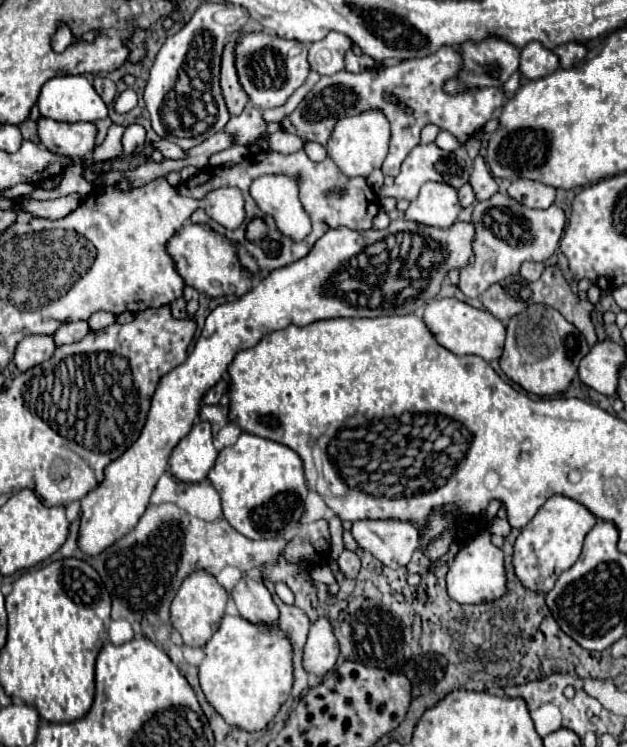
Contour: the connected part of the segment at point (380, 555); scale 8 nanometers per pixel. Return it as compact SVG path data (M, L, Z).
M355 521L351 533L363 551L369 551L385 567L391 569L407 565L413 551L419 547L419 533L413 525L409 525L409 521Z

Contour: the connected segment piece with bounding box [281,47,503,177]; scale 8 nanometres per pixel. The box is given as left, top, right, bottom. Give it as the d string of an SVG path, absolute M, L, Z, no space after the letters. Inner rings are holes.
M443 47L429 57L407 59L393 67L373 67L359 73L349 73L341 69L329 77L321 77L317 85L297 105L297 109L291 115L283 117L281 129L301 137L303 141L317 141L321 145L327 145L327 139L331 137L335 123L339 119L369 109L379 109L391 123L391 147L381 171L383 175L395 177L397 169L401 167L401 161L409 155L409 149L413 149L413 145L419 145L419 131L423 129L425 123L435 123L443 131L453 133L461 143L465 143L469 137L481 131L481 127L503 106L503 91L497 87L465 89L459 95L445 93L443 89L445 81L459 77L461 69L463 69L461 53L455 51L453 47ZM385 91L397 95L403 101L403 105L411 109L411 113L407 115L393 103L387 103L383 99Z

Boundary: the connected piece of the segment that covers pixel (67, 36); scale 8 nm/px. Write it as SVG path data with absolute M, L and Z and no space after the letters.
M61 25L59 31L53 37L53 49L55 51L63 51L69 43L73 43L73 35L71 35L71 31L69 31L67 25Z

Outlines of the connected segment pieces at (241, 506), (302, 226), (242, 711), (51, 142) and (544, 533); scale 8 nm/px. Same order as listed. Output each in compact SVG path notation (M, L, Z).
M241 433L235 445L225 447L207 475L223 503L223 517L249 539L275 539L291 533L303 515L307 481L299 455L277 441Z
M263 175L251 183L261 213L271 213L279 223L279 231L295 241L307 237L311 229L309 215L299 201L298 181L289 175Z
M225 615L217 633L203 647L205 657L199 665L199 683L205 699L213 709L225 719L225 723L239 727L243 731L261 731L277 715L279 707L287 701L293 685L293 665L291 665L291 645L283 631L273 625L253 625L243 617Z
M41 117L37 121L41 143L63 157L85 157L95 149L95 123L59 123Z
M557 495L545 501L535 517L521 529L513 545L513 569L519 583L535 593L547 593L553 589L557 577L577 561L583 539L595 523L597 517L593 517L583 505L577 505L577 501L569 501L569 497Z

